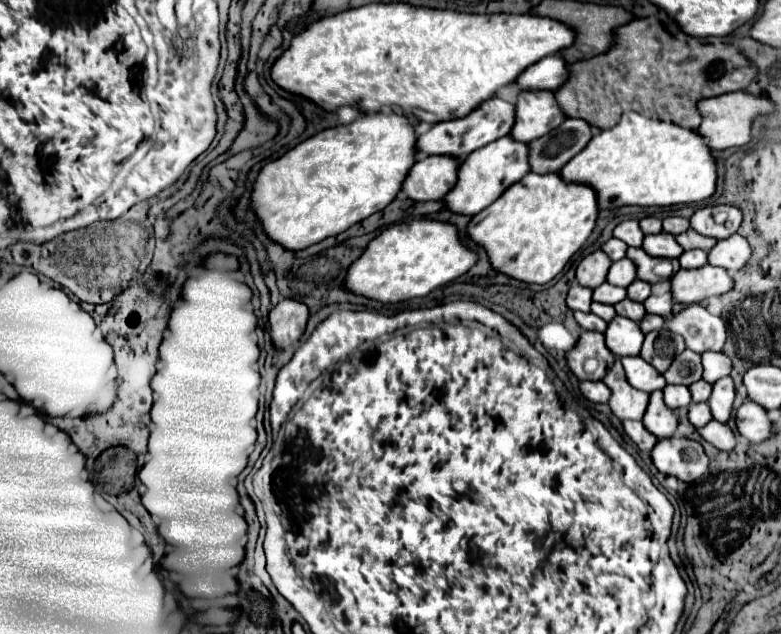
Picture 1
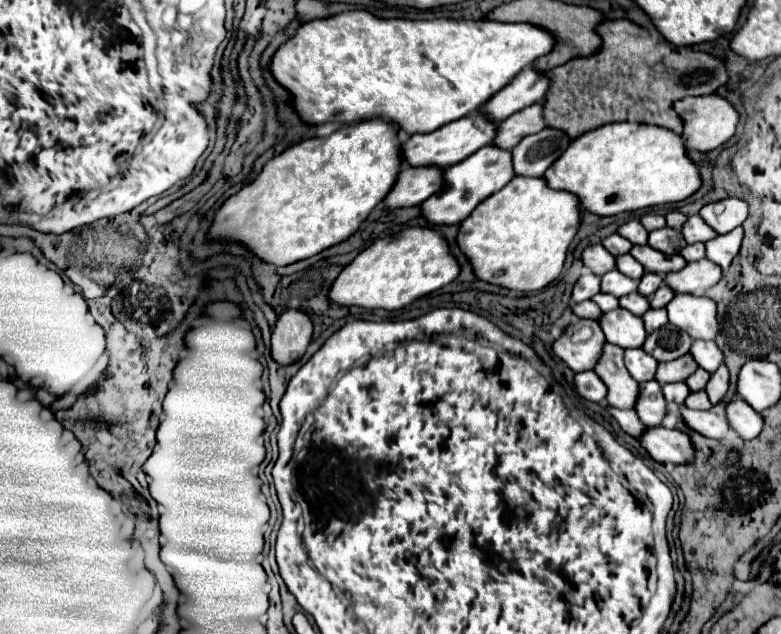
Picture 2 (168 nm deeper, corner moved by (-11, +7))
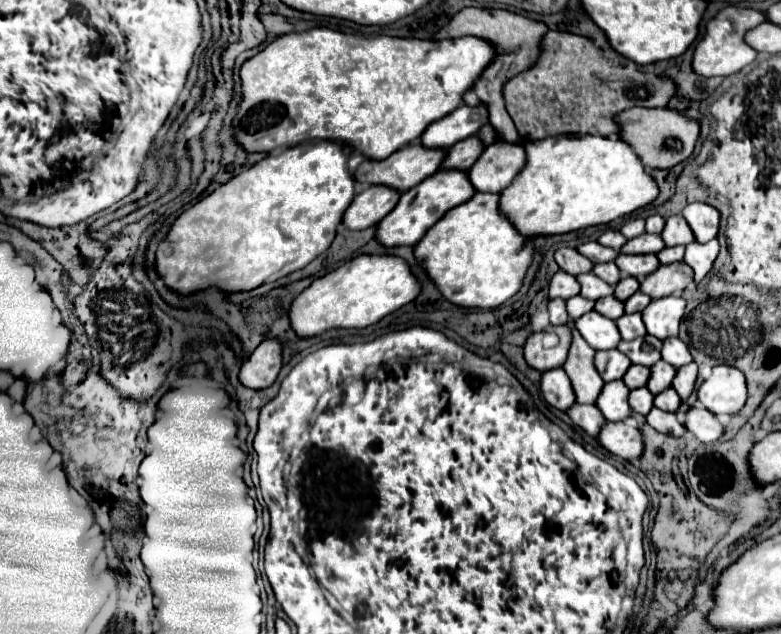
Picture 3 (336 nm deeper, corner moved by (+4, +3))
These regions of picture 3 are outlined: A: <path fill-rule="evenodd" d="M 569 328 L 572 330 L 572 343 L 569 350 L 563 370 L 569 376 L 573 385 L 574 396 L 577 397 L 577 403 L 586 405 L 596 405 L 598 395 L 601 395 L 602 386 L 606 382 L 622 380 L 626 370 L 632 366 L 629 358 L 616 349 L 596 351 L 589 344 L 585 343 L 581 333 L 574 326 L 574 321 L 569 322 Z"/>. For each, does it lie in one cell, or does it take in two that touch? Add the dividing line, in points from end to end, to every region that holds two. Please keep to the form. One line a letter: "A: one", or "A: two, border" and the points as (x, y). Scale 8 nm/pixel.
A: two, border (597, 351), (593, 356), (593, 365), (605, 382)

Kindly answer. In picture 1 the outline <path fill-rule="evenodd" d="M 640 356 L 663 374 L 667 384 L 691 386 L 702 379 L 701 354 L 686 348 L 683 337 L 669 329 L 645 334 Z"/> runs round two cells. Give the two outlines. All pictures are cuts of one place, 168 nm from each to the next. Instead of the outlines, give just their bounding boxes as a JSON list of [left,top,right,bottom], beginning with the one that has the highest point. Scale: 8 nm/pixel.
[[640,328,686,374],[663,348,702,386]]

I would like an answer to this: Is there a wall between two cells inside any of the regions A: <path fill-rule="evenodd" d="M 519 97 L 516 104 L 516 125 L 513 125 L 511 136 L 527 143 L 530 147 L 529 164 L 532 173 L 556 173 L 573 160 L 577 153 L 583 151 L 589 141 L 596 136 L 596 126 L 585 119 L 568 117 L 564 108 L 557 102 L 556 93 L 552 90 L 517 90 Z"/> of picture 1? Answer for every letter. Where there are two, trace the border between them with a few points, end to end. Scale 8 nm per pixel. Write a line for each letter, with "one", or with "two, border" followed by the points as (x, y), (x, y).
A: two, border (568, 118), (557, 128), (549, 130), (528, 144)

